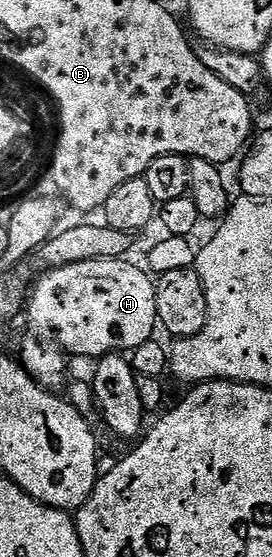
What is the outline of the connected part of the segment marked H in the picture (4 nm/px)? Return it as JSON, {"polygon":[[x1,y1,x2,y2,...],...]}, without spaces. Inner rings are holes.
{"polygon":[[125,258,97,259,80,261,76,265,51,267,49,271,37,276,24,308,25,318,30,318,31,325,39,331,37,334,43,340,61,347,71,356,87,355,91,361,97,361,103,355,133,353,137,347,155,338,154,327,156,331,159,322,155,280,136,264,126,262,130,261]]}

